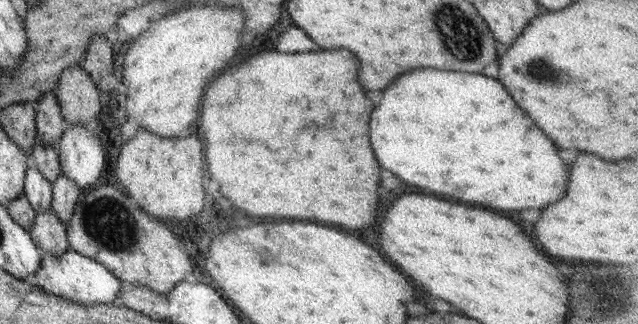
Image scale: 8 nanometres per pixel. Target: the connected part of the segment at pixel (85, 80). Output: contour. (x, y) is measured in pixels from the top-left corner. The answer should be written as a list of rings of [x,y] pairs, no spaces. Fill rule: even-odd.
[[[80,66],[65,69],[59,78],[56,88],[52,91],[57,96],[57,102],[61,106],[61,114],[65,119],[67,127],[72,125],[93,126],[99,112],[101,111],[101,97],[98,86],[93,82],[93,78],[89,76]]]

